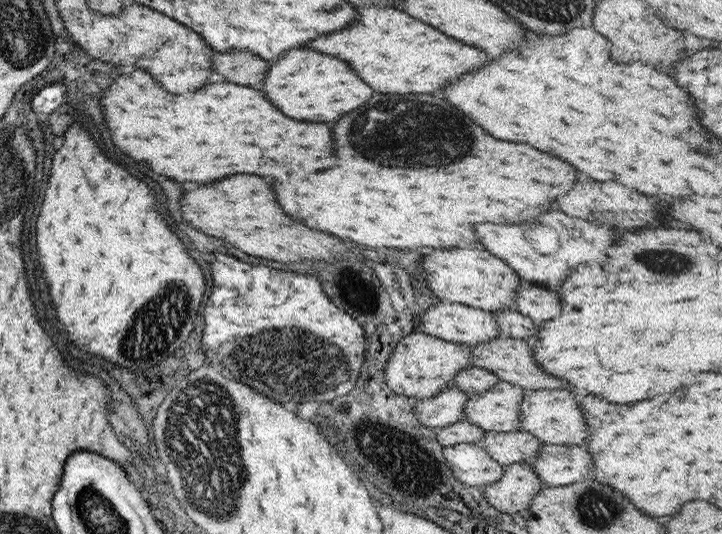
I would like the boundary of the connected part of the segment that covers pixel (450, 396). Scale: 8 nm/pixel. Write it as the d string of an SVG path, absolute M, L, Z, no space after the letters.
M446 388L427 400L415 402L415 416L423 426L443 428L463 418L463 409L469 393L457 388Z

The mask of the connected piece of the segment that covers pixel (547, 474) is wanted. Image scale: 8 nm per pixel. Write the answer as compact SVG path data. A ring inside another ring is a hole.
M543 444L533 458L524 462L531 465L545 487L572 485L588 479L593 470L593 460L583 444Z

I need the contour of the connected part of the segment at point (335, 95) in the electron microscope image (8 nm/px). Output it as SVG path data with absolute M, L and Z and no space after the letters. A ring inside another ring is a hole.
M287 50L265 74L263 90L269 102L285 116L309 122L331 122L363 106L371 98L371 88L339 58L313 50Z

